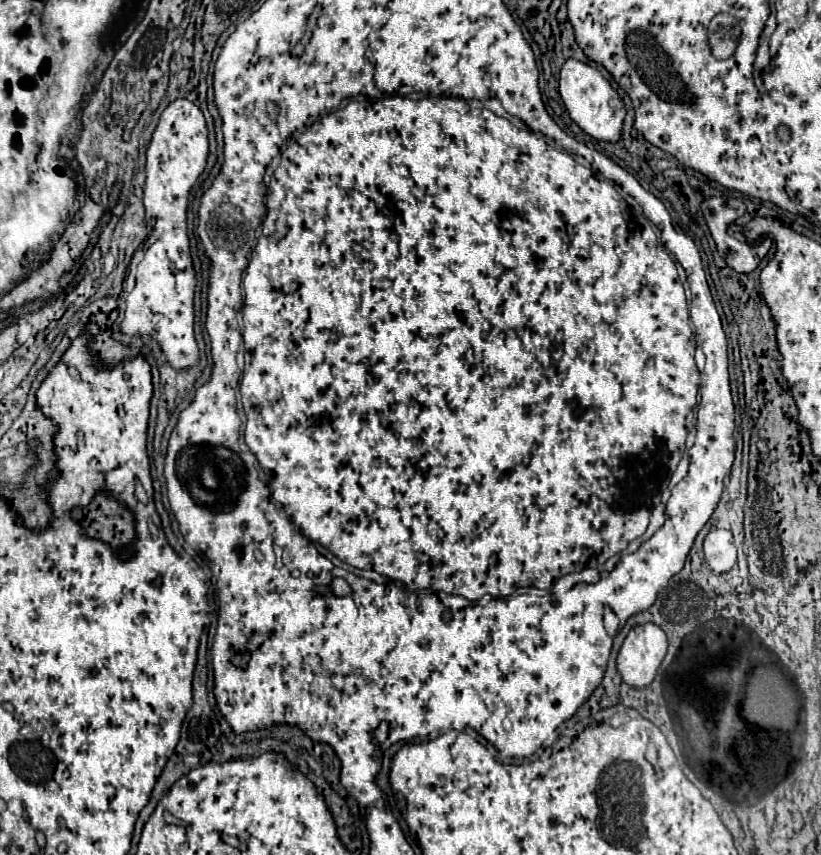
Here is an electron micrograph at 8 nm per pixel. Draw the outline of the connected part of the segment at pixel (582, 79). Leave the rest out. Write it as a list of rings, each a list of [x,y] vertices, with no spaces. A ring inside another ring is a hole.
[[[569,58],[559,76],[559,94],[563,98],[563,104],[571,116],[571,120],[589,136],[595,140],[605,142],[617,142],[621,138],[621,126],[625,118],[625,106],[619,98],[619,94],[613,90],[613,86],[601,76],[601,72],[589,64],[583,64],[575,58]],[[613,98],[619,98],[619,102],[613,102]]]

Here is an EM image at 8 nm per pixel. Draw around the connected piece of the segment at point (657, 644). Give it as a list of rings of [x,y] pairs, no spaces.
[[[653,622],[639,624],[631,628],[619,650],[617,670],[629,686],[645,688],[653,682],[665,654],[667,654],[665,632]]]

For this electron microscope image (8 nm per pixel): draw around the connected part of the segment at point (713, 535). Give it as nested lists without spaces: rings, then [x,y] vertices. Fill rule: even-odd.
[[[713,528],[705,542],[703,542],[703,552],[709,568],[715,574],[729,572],[737,564],[737,548],[735,548],[735,538],[729,530]]]

